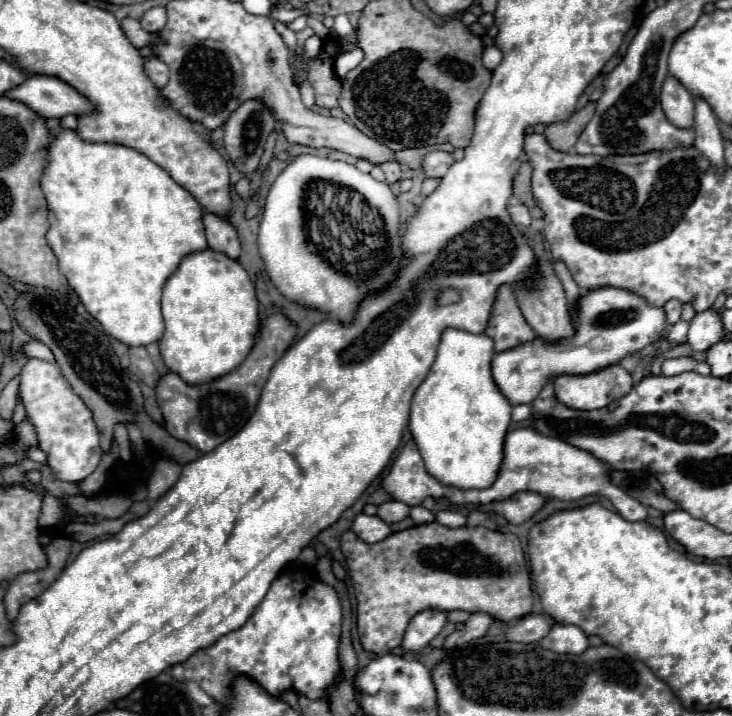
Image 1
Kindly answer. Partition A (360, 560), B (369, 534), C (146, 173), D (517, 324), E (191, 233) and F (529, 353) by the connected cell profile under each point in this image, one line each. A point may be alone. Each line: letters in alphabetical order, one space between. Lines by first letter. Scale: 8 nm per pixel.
A
B
C E
D
F

